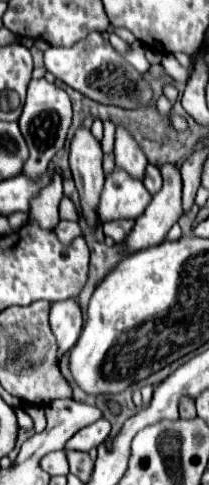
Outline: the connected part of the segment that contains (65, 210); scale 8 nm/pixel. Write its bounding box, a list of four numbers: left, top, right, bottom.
[59,198,79,222]

